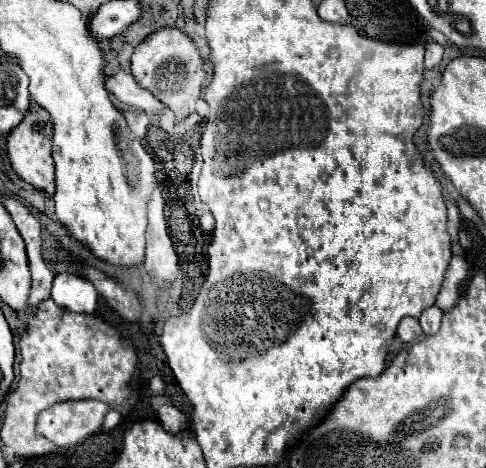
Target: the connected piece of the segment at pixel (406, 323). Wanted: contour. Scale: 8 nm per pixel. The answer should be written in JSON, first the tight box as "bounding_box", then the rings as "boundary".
{"bounding_box":[397,318,423,342],"boundary":[[[403,318],[399,322],[399,328],[397,328],[397,336],[403,340],[403,342],[415,342],[423,336],[421,332],[421,326],[419,326],[419,320],[415,318]]]}

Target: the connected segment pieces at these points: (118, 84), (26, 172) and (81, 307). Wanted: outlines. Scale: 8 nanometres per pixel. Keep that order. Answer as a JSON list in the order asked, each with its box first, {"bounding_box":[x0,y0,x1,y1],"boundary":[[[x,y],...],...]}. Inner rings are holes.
[{"bounding_box":[105,72,165,116],"boundary":[[[113,72],[113,74],[107,74],[105,76],[105,88],[109,94],[113,94],[117,100],[125,102],[127,106],[135,108],[135,110],[141,110],[141,112],[147,112],[151,116],[157,116],[159,112],[165,110],[165,106],[155,98],[151,96],[151,92],[143,90],[129,72]]]},{"bounding_box":[7,102,55,198],"boundary":[[[33,102],[25,118],[9,132],[7,138],[7,156],[15,174],[27,184],[31,184],[35,190],[45,192],[49,198],[53,198],[55,192],[55,164],[51,156],[51,148],[53,148],[51,136],[53,136],[53,120],[49,112],[45,112],[45,108]]]},{"bounding_box":[51,272,97,314],"boundary":[[[61,272],[53,280],[51,298],[69,312],[93,314],[97,308],[97,290],[95,286],[73,272]]]}]

